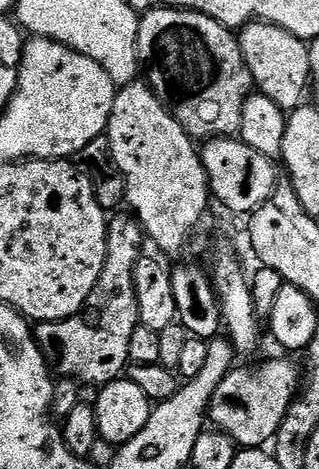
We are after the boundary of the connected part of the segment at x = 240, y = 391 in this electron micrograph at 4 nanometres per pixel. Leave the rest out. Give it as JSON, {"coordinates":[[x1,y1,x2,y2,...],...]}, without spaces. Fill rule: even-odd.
{"coordinates":[[272,359,264,363,260,371,252,367,237,366,214,389,214,397,208,406,208,419,213,428,225,431,237,448,263,448,276,438,278,429,302,386,302,371,288,359]]}

